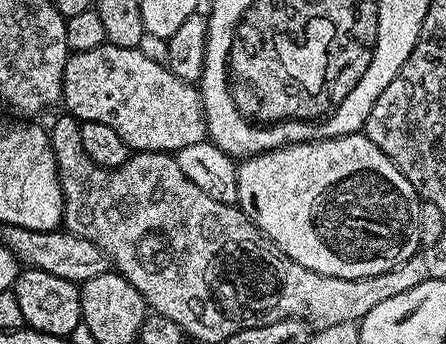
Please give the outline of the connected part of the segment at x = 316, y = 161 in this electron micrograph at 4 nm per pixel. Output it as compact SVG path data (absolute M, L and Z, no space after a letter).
M363 134L350 136L339 136L329 140L313 140L307 144L288 144L284 148L275 148L269 152L260 152L256 156L249 156L237 167L238 174L238 198L236 204L241 212L244 212L250 219L256 221L256 227L265 236L279 246L283 252L298 266L306 266L306 270L314 270L318 274L326 274L334 278L370 278L374 274L382 274L398 262L406 262L417 250L422 247L420 235L418 234L418 210L420 209L421 197L416 195L414 186L398 170L391 158L386 155L370 138Z

